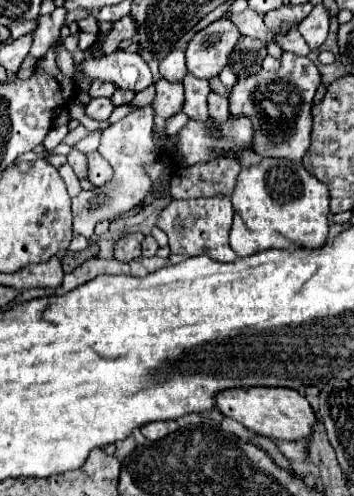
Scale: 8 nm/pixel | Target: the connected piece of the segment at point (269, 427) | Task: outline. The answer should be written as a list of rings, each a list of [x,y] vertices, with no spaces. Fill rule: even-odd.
[[[238,387],[238,389],[222,391],[216,403],[226,417],[270,439],[286,439],[286,441],[304,439],[306,441],[312,435],[314,423],[318,421],[318,415],[310,407],[306,397],[294,389],[284,389],[284,387]]]

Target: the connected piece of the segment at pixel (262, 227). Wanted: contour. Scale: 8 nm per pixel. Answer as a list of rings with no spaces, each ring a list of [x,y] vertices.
[[[262,159],[256,165],[244,167],[238,175],[236,189],[232,193],[234,205],[234,221],[230,229],[230,245],[240,257],[248,257],[266,249],[282,249],[286,247],[286,239],[292,241],[294,247],[322,247],[328,235],[328,215],[330,215],[330,193],[326,185],[314,179],[302,163],[294,163],[288,159]]]

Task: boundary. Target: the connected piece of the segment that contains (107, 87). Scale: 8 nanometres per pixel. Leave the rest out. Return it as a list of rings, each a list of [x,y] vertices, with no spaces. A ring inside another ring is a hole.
[[[92,81],[88,95],[90,97],[110,97],[116,91],[116,87],[112,83],[104,83],[104,81]]]

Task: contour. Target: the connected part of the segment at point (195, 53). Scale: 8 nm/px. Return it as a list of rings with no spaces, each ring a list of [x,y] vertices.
[[[226,17],[198,31],[186,47],[188,71],[200,79],[216,77],[226,67],[228,55],[236,47],[238,39],[240,31]]]

